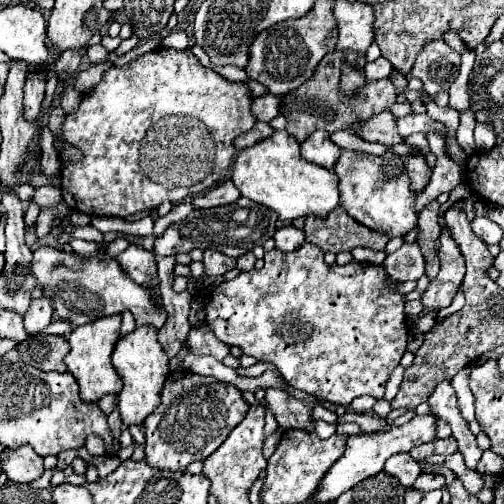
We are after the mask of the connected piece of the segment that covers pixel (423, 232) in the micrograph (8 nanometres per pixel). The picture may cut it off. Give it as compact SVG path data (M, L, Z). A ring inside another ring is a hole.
M433 200L431 204L427 204L427 208L423 208L423 212L419 212L419 222L417 222L417 226L419 226L417 244L421 246L429 280L433 280L439 272L437 248L439 248L441 226L437 222L437 214L439 214L439 204L437 204L437 200Z

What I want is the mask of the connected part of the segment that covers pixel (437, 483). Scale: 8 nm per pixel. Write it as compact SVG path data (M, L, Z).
M423 472L423 474L415 480L415 484L413 484L413 488L423 490L423 492L429 492L429 490L441 490L441 488L445 488L445 486L447 486L445 476L427 474L427 472Z

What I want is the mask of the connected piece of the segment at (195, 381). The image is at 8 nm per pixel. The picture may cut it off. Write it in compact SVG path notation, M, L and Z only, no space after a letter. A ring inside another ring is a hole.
M175 372L165 380L161 392L161 404L147 416L145 426L145 460L153 468L185 472L195 460L205 460L223 444L231 428L235 428L247 414L247 402L241 392L211 376L199 376L193 372ZM171 430L181 430L181 436L173 436Z

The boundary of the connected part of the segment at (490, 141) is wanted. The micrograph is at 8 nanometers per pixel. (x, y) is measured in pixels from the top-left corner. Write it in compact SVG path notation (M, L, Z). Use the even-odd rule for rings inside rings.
M483 124L475 126L475 148L477 150L491 150L495 146L495 140L497 136L489 126L483 126Z

